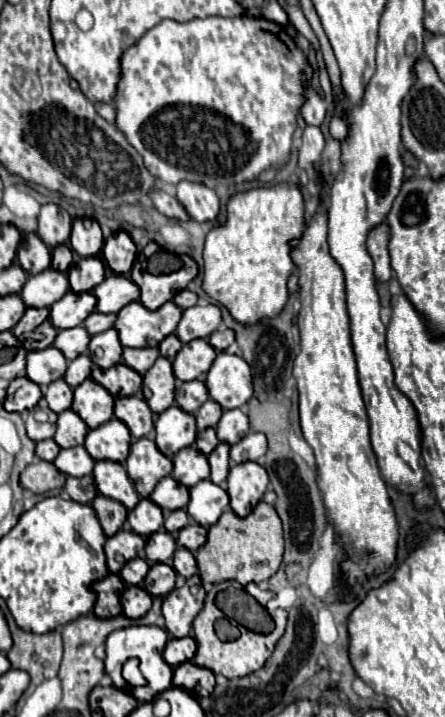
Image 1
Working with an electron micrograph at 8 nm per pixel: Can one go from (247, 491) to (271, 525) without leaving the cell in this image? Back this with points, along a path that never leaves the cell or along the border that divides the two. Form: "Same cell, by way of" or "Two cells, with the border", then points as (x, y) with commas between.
Two cells, with the border (230, 510), (233, 510), (235, 515), (239, 517), (247, 517), (247, 515), (253, 512), (258, 502), (262, 500)

